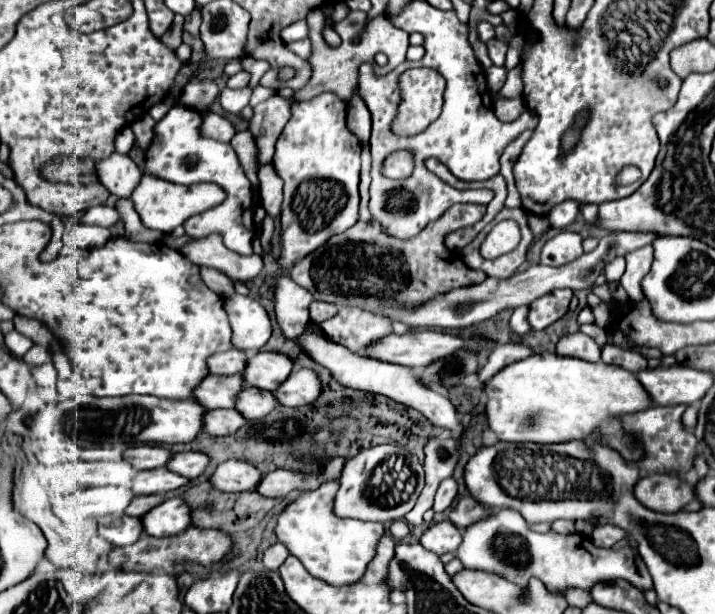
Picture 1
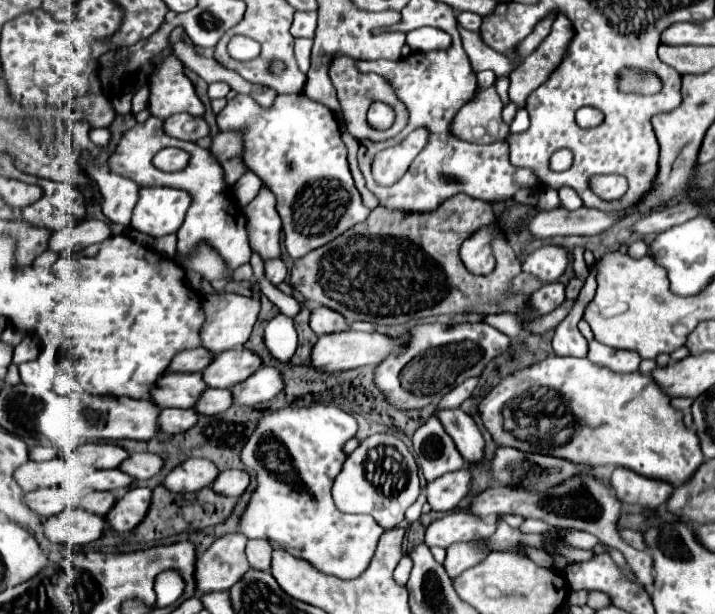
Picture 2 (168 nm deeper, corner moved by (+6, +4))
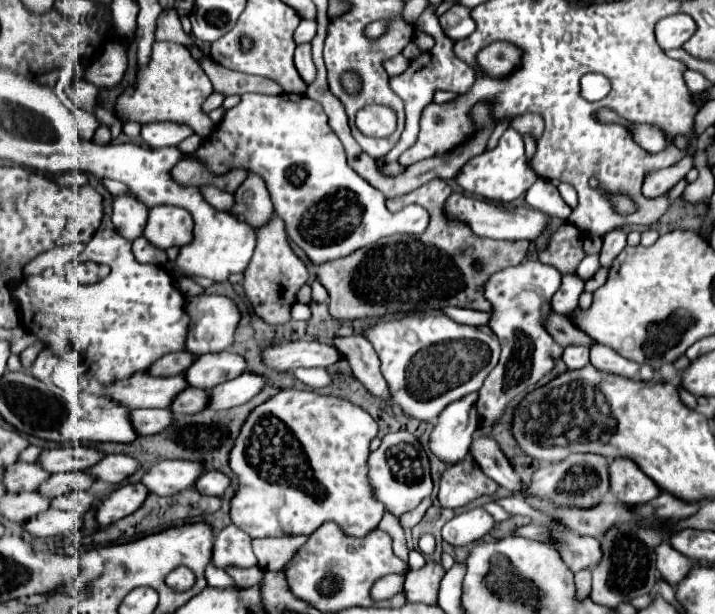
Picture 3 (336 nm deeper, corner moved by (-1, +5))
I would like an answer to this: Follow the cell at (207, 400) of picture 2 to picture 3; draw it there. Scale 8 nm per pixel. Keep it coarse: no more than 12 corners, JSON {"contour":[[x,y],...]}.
{"contour":[[187,387],[171,403],[171,411],[199,413],[209,405],[205,389]]}

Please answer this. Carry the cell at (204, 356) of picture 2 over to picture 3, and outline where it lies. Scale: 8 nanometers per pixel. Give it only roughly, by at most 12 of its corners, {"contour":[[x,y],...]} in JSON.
{"contour":[[189,351],[157,359],[147,373],[155,377],[183,375],[193,365]]}

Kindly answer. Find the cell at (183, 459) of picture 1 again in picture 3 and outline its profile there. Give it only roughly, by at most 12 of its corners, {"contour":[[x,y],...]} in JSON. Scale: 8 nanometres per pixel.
{"contour":[[107,455],[87,469],[97,481],[123,483],[141,463],[129,455]]}

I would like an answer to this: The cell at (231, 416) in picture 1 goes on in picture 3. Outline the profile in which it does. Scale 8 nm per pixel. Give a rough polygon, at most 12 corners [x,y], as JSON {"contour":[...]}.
{"contour":[[135,409],[139,435],[155,435],[173,423],[171,409]]}

